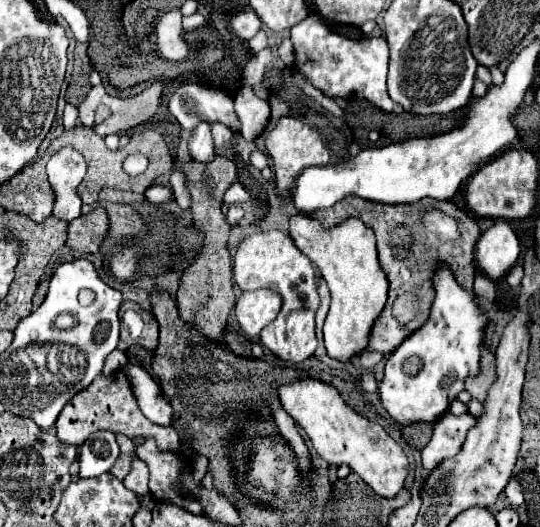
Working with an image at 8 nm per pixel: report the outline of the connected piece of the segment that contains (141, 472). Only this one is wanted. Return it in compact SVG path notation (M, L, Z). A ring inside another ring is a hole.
M133 457L131 471L123 479L123 483L125 483L127 489L135 491L139 497L143 497L143 495L149 493L149 487L147 487L147 467L145 467L145 463L141 463L139 457Z

